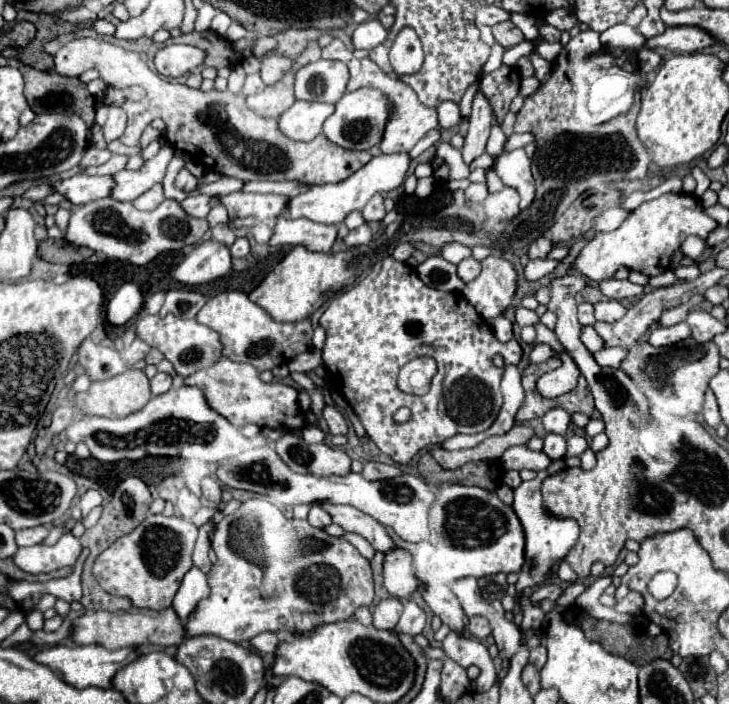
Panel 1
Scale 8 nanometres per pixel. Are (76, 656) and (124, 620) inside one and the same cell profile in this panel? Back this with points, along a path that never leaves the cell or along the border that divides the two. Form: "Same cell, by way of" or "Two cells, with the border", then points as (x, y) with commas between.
Two cells, with the border (73, 644), (76, 646), (97, 644), (112, 650), (122, 648), (137, 649)

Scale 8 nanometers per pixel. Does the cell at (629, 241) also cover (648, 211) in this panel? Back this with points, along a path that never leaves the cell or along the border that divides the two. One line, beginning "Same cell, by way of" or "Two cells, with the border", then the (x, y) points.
Same cell, by way of (643, 228)

